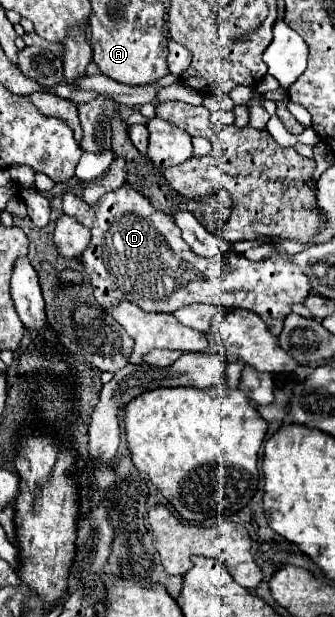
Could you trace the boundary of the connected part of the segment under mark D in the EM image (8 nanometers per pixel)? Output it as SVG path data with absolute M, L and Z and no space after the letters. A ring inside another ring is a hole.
M123 184L119 190L107 192L93 206L89 206L71 192L65 192L63 212L75 216L83 226L89 226L91 230L91 242L87 250L83 250L81 262L95 290L95 298L103 308L111 308L121 300L129 300L145 312L169 312L169 314L193 302L215 304L225 308L245 308L255 312L267 324L267 328L275 336L279 336L285 316L291 314L291 306L295 302L303 302L305 296L309 296L311 292L307 276L285 254L269 254L269 258L263 258L261 262L251 262L237 252L223 254L221 258L201 258L193 254L189 246L185 246L181 238L181 230L177 228L173 218L155 210L151 202L145 196L141 196L137 190L133 190L129 184Z

